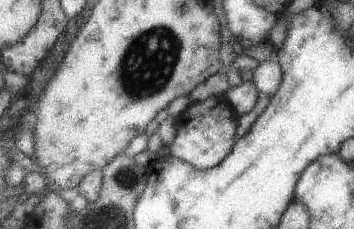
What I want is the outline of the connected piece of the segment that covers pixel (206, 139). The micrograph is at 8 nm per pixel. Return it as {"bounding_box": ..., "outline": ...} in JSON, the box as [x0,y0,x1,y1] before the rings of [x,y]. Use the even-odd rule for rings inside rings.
{"bounding_box":[169,96,237,169],"outline":[[[225,96],[209,97],[193,102],[177,119],[177,134],[169,145],[170,156],[180,158],[198,169],[218,165],[234,147],[237,140],[237,116]]]}

